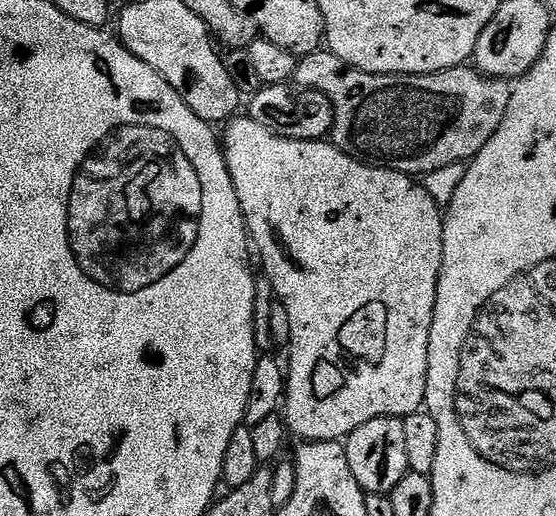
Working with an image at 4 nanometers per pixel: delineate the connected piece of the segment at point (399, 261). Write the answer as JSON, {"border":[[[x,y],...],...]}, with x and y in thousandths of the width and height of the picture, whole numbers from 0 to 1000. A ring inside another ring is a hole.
{"border":[[[428,223],[419,229],[405,244],[406,252],[397,252],[396,279],[399,298],[406,310],[410,324],[410,339],[421,351],[424,362],[424,378],[432,386],[432,401],[435,413],[442,421],[442,448],[448,465],[453,469],[455,481],[460,484],[460,498],[471,504],[469,527],[486,545],[486,554],[493,560],[493,572],[498,589],[511,595],[511,603],[518,603],[518,634],[522,636],[522,659],[518,663],[518,678],[522,676],[522,715],[513,717],[514,725],[514,766],[511,771],[511,814],[514,829],[523,841],[529,839],[538,849],[538,857],[554,855],[615,855],[628,847],[633,835],[640,835],[640,828],[647,828],[655,820],[662,820],[669,812],[683,812],[685,808],[719,808],[728,810],[734,804],[754,798],[766,783],[766,736],[770,734],[770,657],[777,641],[777,618],[781,616],[781,597],[784,595],[784,572],[788,570],[788,543],[791,541],[791,525],[795,523],[795,432],[799,413],[790,397],[786,397],[777,380],[772,378],[759,355],[754,355],[739,337],[721,335],[719,331],[705,331],[703,328],[685,328],[682,320],[662,320],[655,312],[642,312],[637,304],[628,304],[619,293],[612,293],[592,271],[577,273],[541,273],[540,269],[518,269],[516,266],[495,266],[493,258],[468,246],[464,238],[455,234],[446,223]]]}

